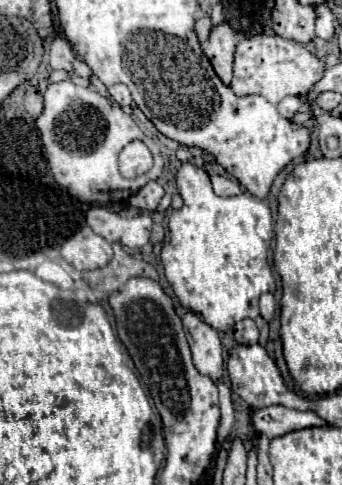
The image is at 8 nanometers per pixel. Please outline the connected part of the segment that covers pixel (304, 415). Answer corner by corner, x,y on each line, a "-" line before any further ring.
272,406
272,408
252,410
250,424
256,432
266,434
268,438
276,438
282,436
284,432
310,428
310,426
324,426
326,422
314,412
300,412
286,406

